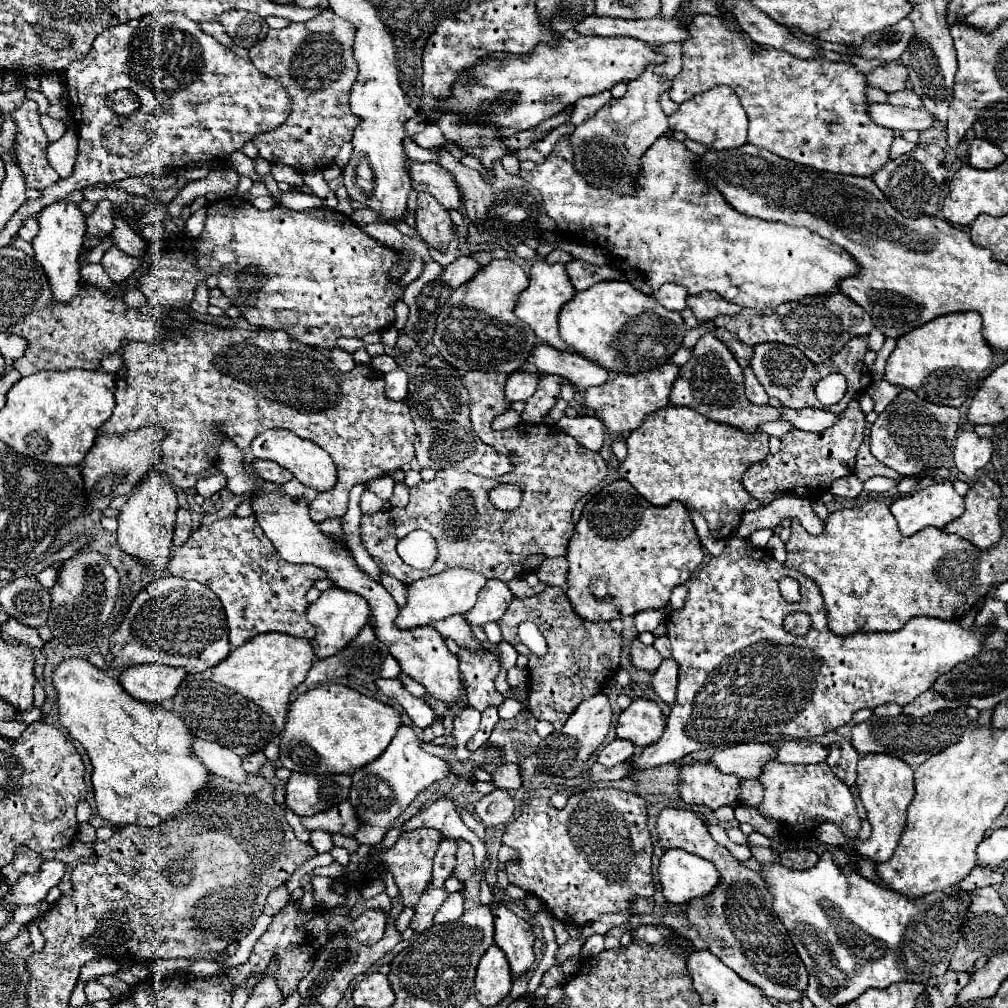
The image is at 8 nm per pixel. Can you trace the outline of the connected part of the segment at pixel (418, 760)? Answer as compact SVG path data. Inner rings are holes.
M401 726L397 736L391 740L387 750L367 766L359 768L353 774L353 786L349 792L349 802L353 804L357 818L359 818L359 828L353 834L353 838L359 844L375 846L379 844L393 822L403 814L403 810L415 800L415 796L433 784L435 780L445 778L451 772L451 764L427 754L421 746L421 740L409 726Z

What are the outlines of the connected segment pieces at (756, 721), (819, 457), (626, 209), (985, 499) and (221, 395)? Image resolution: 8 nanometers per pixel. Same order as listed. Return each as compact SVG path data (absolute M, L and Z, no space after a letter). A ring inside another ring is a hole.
M729 538L725 552L711 558L691 580L683 608L673 610L665 626L671 640L671 658L679 662L677 698L671 706L661 740L643 748L641 756L633 756L633 770L667 764L697 750L757 740L759 734L789 736L795 740L813 738L851 722L853 712L861 708L875 708L887 702L903 706L929 690L939 674L979 654L987 634L965 630L955 620L917 616L897 632L867 632L839 638L827 628L823 598L815 582L783 566L767 550L755 548L743 538ZM783 576L793 576L799 582L801 602L791 604L781 596L779 580ZM795 612L803 612L811 618L811 628L803 636L785 630L787 614Z
M849 402L847 410L841 414L839 422L819 434L809 434L801 430L793 430L781 438L781 450L777 454L769 454L765 460L753 464L743 474L743 486L747 492L761 500L761 504L769 504L773 492L797 492L799 496L817 496L823 488L841 476L853 474L855 454L863 442L865 430L865 414L859 408L859 402Z
M563 136L541 164L535 164L533 170L519 170L519 176L541 192L545 212L555 220L563 234L577 232L577 240L581 242L585 234L585 244L601 246L617 260L629 262L653 290L663 284L685 286L689 294L711 290L741 308L767 312L787 300L837 292L839 282L857 272L855 260L841 246L807 228L765 222L735 212L721 194L693 170L693 156L695 154L689 152L683 142L659 138L641 158L641 170L633 180L633 194L619 194L581 178L581 172L577 172L573 164L569 136Z
M979 476L965 496L963 516L953 520L953 524L947 524L943 530L965 538L979 550L991 548L1003 536L999 520L999 498L1001 488L997 482L987 476Z
M197 322L197 328L193 328L191 334L169 334L165 338L161 338L157 344L143 344L143 342L129 342L125 346L125 364L121 368L121 372L115 378L117 390L115 390L115 398L117 398L117 406L113 410L113 416L109 418L109 422L105 422L101 426L101 432L105 434L125 434L125 432L133 432L139 430L143 426L149 424L159 424L167 430L165 440L161 442L163 448L163 456L161 462L165 466L173 466L179 468L187 474L205 474L209 472L215 464L217 464L217 442L223 440L231 440L235 442L237 448L247 448L253 438L257 434L261 434L265 428L287 428L291 432L295 432L301 438L313 440L315 444L319 444L325 452L329 452L329 456L333 458L335 466L337 466L337 484L327 492L327 494L317 494L315 500L309 502L309 514L315 522L327 520L327 518L335 518L335 516L343 516L347 512L347 502L349 502L349 490L355 484L367 484L369 480L381 478L385 474L391 474L399 468L403 468L405 464L409 464L415 458L415 450L413 450L413 442L415 442L415 430L413 430L413 420L409 414L409 406L405 402L393 402L385 396L385 378L383 372L377 372L369 366L355 366L349 372L341 372L337 368L331 368L331 360L327 356L323 356L317 348L309 348L307 344L301 344L297 340L293 340L285 330L244 330L239 328L217 328L213 324L203 324Z

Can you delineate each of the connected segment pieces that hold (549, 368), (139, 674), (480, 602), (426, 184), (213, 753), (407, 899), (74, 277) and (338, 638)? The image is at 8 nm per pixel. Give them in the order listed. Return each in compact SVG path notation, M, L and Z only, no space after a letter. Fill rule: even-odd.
M537 344L537 348L533 348L531 358L539 372L557 374L561 378L571 380L573 384L577 384L581 388L601 386L609 378L607 370L599 368L597 364L591 364L583 356L573 354L573 352L561 352L547 344Z
M141 664L125 668L119 674L119 682L123 690L139 702L155 702L161 704L175 696L177 686L185 678L183 668L171 668L161 664Z
M491 578L487 580L485 588L479 592L473 610L465 614L465 620L471 626L483 626L485 622L491 622L491 620L497 622L505 614L511 598L513 598L513 592L509 590L507 582Z
M409 158L409 174L413 176L413 190L417 194L429 192L447 210L461 206L461 196L451 174L435 162L417 162Z
M201 738L193 740L193 750L209 768L211 774L233 780L235 784L245 784L247 772L241 768L241 756L237 756L233 750L213 744L213 742L205 742Z
M431 828L407 830L397 838L393 848L381 850L379 854L373 856L373 862L379 868L385 868L393 874L393 880L399 886L401 900L403 900L405 908L415 908L421 892L425 892L425 888L429 886L429 882L431 882L431 864L433 864L433 856L437 852L439 842L441 842L441 834L437 830L431 830Z
M55 202L51 206L45 206L39 214L39 232L33 238L33 250L35 250L35 262L43 266L49 286L53 292L53 302L69 302L77 296L79 292L79 254L83 246L83 236L85 236L85 216L79 210L75 202L65 204L65 202Z
M331 586L329 590L321 592L321 596L315 602L309 604L307 620L315 626L315 632L317 632L317 636L315 636L317 658L327 658L327 656L339 652L341 648L345 648L365 626L365 622L369 620L369 602L365 602L365 598L361 598L353 592L345 592L337 586Z

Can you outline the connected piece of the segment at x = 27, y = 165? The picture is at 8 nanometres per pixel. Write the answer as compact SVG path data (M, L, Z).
M25 100L19 110L13 112L13 118L19 126L17 134L17 164L25 174L27 186L47 188L53 186L59 176L45 160L45 148L49 144L41 122L35 100Z

